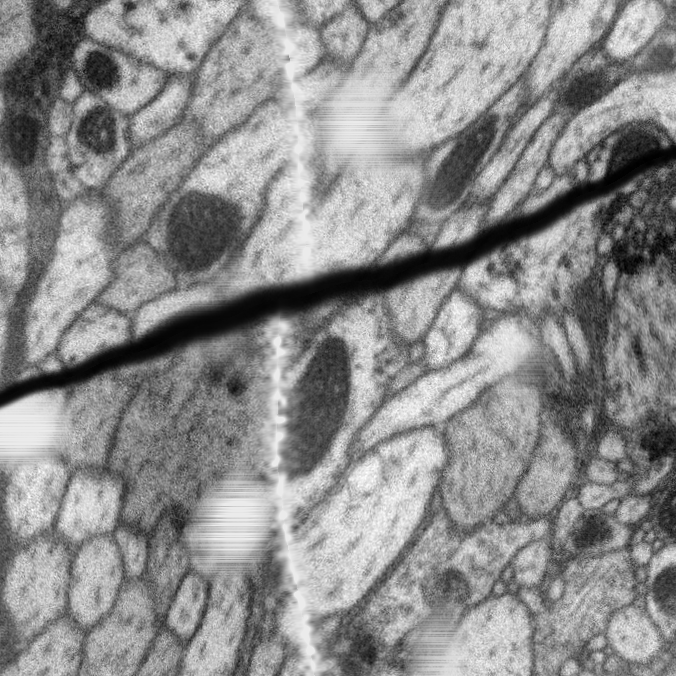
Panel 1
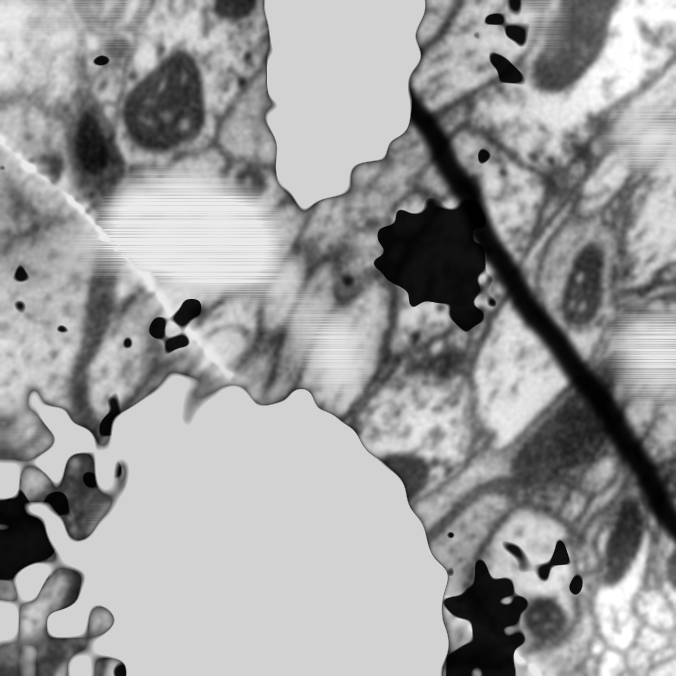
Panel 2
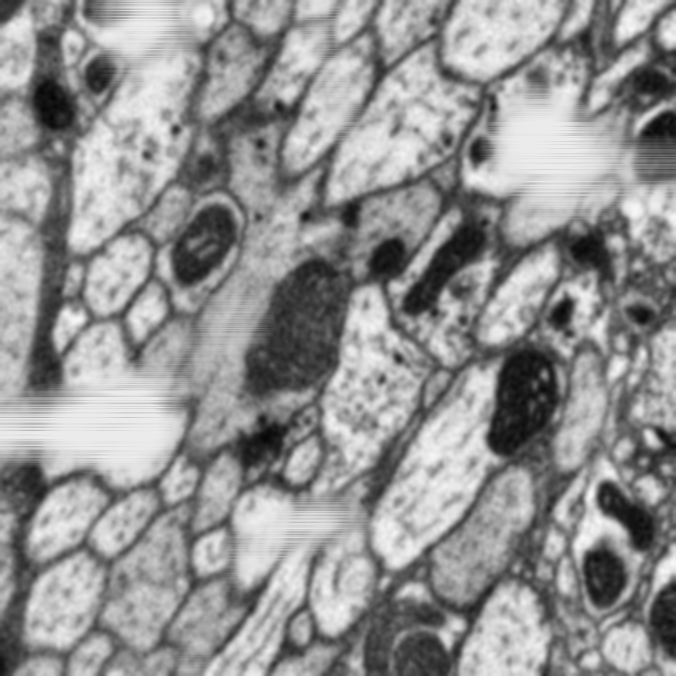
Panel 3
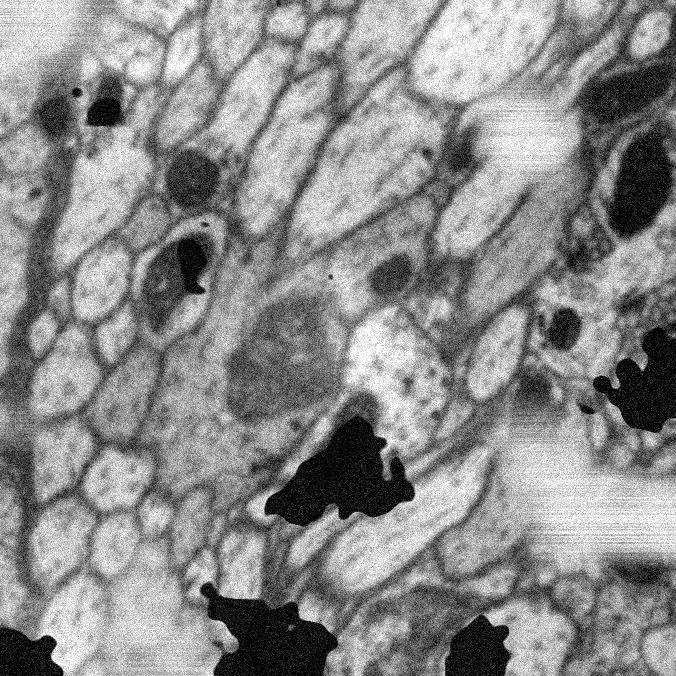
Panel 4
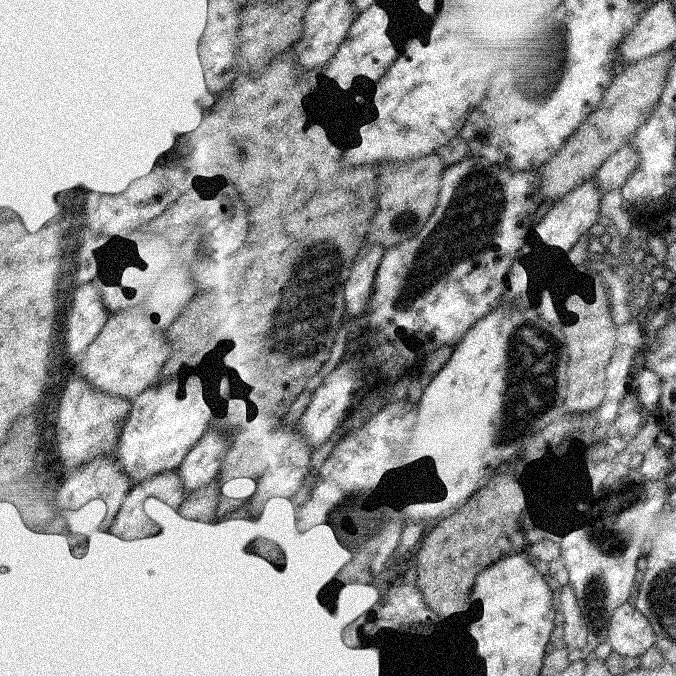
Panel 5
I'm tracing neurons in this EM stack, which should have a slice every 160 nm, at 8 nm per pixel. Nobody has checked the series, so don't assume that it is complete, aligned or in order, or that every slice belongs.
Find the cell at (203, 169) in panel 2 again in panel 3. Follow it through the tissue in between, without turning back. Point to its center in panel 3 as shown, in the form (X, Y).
(173, 208)

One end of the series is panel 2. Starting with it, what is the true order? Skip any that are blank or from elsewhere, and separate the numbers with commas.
2, 5, 3, 4, 1

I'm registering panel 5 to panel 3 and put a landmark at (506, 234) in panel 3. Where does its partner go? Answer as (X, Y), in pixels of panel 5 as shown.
(502, 223)

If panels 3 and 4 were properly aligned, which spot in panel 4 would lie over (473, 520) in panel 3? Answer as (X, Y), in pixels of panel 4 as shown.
(484, 520)

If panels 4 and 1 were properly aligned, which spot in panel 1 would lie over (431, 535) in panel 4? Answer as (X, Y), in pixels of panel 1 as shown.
(429, 496)

